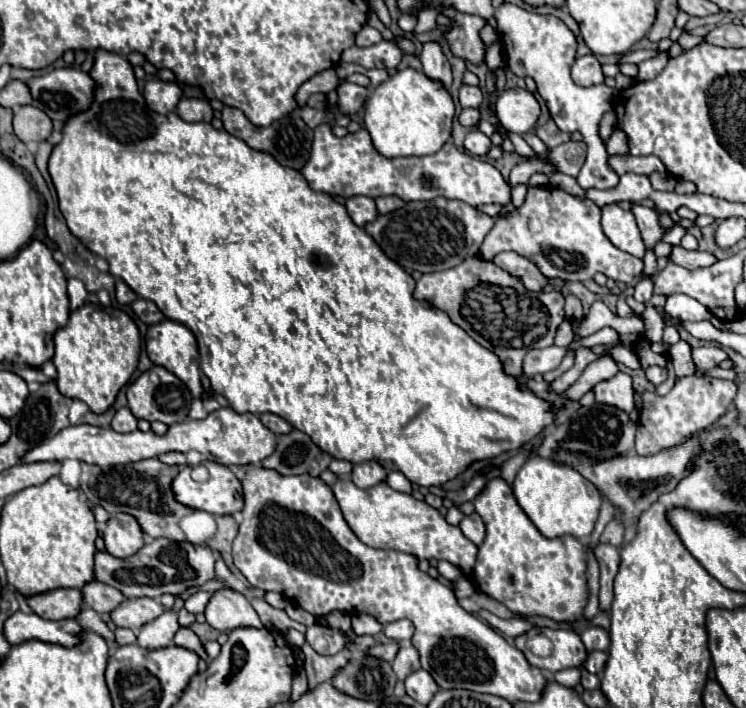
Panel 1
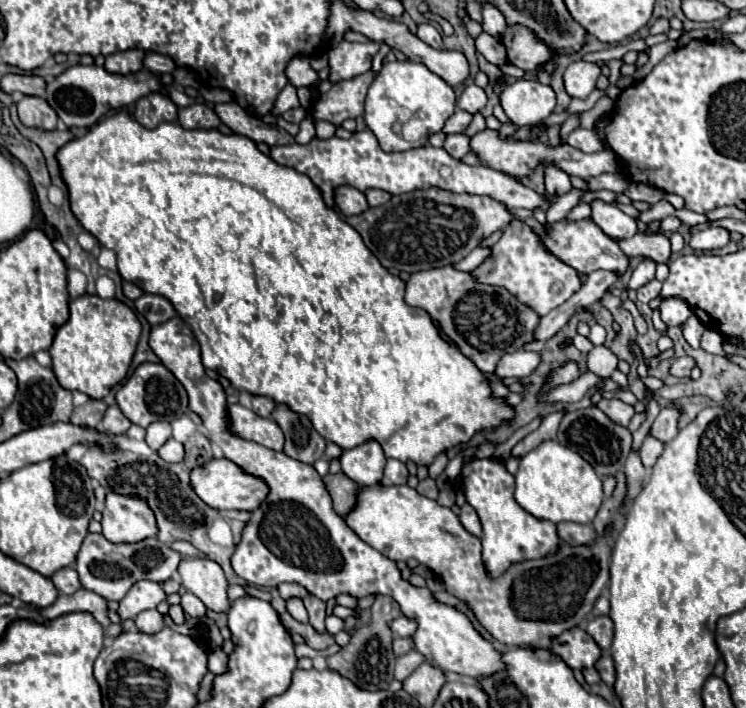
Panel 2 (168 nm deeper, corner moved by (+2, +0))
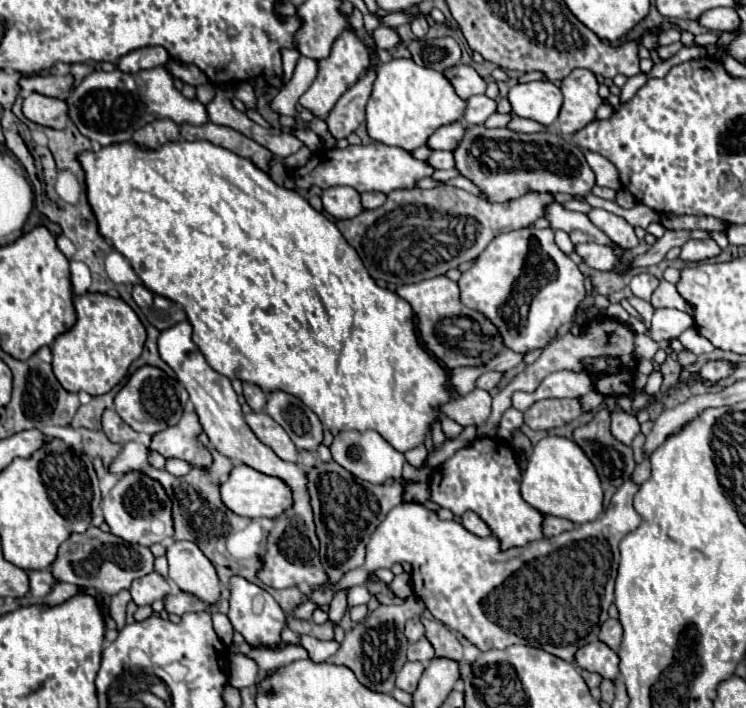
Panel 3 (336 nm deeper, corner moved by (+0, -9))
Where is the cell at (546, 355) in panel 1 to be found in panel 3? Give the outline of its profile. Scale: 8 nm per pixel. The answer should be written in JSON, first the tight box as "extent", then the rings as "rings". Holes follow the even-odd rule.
{"extent":[475,372,501,390],"rings":[[[485,372],[475,380],[475,386],[481,390],[493,390],[495,386],[499,386],[499,380],[501,380],[501,372]]]}

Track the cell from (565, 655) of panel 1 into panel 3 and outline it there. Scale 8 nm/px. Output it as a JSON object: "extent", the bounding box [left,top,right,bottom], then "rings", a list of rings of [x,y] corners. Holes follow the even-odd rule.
{"extent":[575,642,619,678],"rings":[[[591,642],[583,648],[579,648],[579,654],[575,656],[575,664],[579,668],[585,668],[589,672],[597,672],[603,678],[617,678],[619,676],[619,656],[615,650],[611,650],[603,642]]]}

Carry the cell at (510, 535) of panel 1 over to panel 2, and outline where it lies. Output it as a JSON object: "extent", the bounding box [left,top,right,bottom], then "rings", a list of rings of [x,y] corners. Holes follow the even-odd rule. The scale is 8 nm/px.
{"extent":[461,459,561,579],"rings":[[[477,459],[463,465],[461,481],[465,485],[467,503],[477,511],[481,525],[483,525],[483,563],[485,571],[497,579],[501,577],[511,565],[523,563],[529,559],[543,559],[553,555],[561,547],[561,539],[557,535],[557,527],[551,521],[537,521],[531,513],[525,513],[521,505],[517,505],[513,497],[515,481],[513,475],[507,473],[505,465],[497,459]]]}

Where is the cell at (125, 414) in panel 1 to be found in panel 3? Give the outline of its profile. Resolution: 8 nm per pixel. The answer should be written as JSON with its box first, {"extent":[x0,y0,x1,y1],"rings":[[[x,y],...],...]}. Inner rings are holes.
{"extent":[103,408,137,444],"rings":[[[107,408],[105,412],[103,412],[103,432],[105,432],[105,436],[111,440],[111,442],[115,442],[115,444],[125,444],[125,442],[129,442],[129,440],[137,440],[137,432],[131,428],[131,426],[127,426],[121,418],[119,418],[119,414],[115,412],[115,410],[111,410],[111,408]]]}

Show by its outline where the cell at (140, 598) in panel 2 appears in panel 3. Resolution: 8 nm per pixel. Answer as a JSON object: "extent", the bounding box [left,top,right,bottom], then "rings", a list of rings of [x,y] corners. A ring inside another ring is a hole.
{"extent":[129,572,171,606],"rings":[[[151,572],[143,578],[137,578],[131,584],[129,592],[131,592],[133,602],[137,606],[143,606],[143,604],[151,604],[157,598],[165,598],[171,592],[171,586],[159,572]]]}

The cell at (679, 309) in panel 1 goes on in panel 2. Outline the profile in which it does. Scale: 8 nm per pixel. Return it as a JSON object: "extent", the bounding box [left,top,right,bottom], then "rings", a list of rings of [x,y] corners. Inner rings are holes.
{"extent":[659,299,693,325],"rings":[[[663,299],[659,313],[665,325],[683,325],[693,315],[689,305],[685,305],[685,301],[681,299]]]}

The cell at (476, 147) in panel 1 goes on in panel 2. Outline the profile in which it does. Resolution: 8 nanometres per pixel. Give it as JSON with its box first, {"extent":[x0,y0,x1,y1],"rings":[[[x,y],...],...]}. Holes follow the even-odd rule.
{"extent":[443,133,471,159],"rings":[[[463,133],[461,135],[447,135],[443,149],[455,159],[463,159],[471,151],[469,143],[471,143],[471,139],[467,135],[463,135]]]}

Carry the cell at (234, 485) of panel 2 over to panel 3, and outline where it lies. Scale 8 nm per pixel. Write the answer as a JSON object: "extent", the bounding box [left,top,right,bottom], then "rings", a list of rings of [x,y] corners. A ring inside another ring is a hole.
{"extent":[221,464,293,518],"rings":[[[247,464],[233,466],[229,480],[223,482],[221,486],[221,498],[229,510],[235,510],[235,514],[247,516],[247,518],[277,518],[287,508],[293,506],[293,494],[287,482],[283,482],[281,478],[257,472]]]}

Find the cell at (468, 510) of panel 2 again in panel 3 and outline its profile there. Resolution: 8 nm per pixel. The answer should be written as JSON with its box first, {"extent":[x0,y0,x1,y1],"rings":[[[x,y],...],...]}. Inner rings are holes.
{"extent":[461,512,491,536],"rings":[[[465,512],[461,518],[463,518],[461,524],[463,524],[469,532],[473,532],[473,534],[477,534],[477,536],[491,536],[489,526],[487,526],[475,512]]]}

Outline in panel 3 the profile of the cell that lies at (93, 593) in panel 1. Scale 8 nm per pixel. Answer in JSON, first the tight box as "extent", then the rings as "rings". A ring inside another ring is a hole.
{"extent":[27,570,57,598],"rings":[[[31,570],[27,572],[27,576],[29,576],[29,594],[35,598],[47,596],[53,584],[57,582],[49,570]]]}

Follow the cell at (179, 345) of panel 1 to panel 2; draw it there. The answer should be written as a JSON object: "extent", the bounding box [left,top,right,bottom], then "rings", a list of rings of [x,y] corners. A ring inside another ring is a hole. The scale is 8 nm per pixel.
{"extent":[149,315,507,681],"rings":[[[179,315],[153,327],[149,345],[189,393],[189,407],[203,419],[204,435],[211,443],[212,452],[213,448],[215,450],[214,458],[233,461],[245,473],[263,479],[269,487],[265,501],[251,511],[251,519],[243,527],[241,541],[231,555],[233,571],[239,577],[243,577],[249,585],[259,587],[297,583],[325,603],[343,593],[355,599],[363,599],[367,595],[391,595],[401,613],[417,621],[417,633],[413,635],[415,649],[445,675],[483,681],[507,669],[501,659],[503,653],[473,627],[465,613],[437,601],[427,587],[411,585],[401,577],[395,561],[387,559],[355,535],[355,531],[333,509],[333,499],[321,475],[311,465],[293,461],[291,457],[285,457],[285,453],[265,449],[253,441],[233,437],[229,429],[225,429],[225,391],[219,381],[205,375],[199,343]]]}

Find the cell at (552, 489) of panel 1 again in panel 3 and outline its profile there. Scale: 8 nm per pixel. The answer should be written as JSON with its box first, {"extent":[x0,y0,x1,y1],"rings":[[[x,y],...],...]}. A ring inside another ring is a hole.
{"extent":[521,436,603,524],"rings":[[[545,436],[533,446],[521,478],[521,494],[541,514],[567,518],[575,524],[593,522],[603,512],[603,488],[593,462],[581,446],[563,436]]]}

